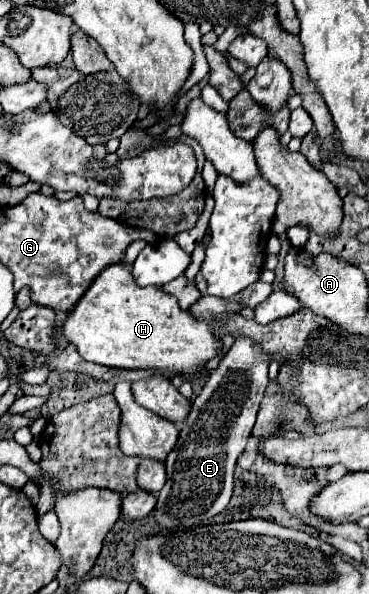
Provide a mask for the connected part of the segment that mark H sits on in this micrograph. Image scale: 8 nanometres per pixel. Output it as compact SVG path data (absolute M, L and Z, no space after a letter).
M123 263L107 265L95 281L89 285L87 293L75 303L75 309L65 315L63 327L61 327L61 337L67 343L73 343L79 351L79 355L85 361L107 365L107 367L121 367L121 369L167 369L173 373L183 373L187 379L191 375L201 373L203 365L219 355L219 343L203 321L193 319L187 311L181 311L177 305L177 299L163 293L159 287L139 287L133 277L131 269L125 267Z

